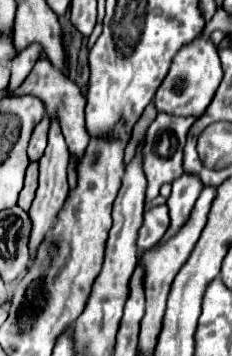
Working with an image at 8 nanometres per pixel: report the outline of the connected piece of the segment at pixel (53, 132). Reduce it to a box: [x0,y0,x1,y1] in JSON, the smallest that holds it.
[30,118,70,256]

